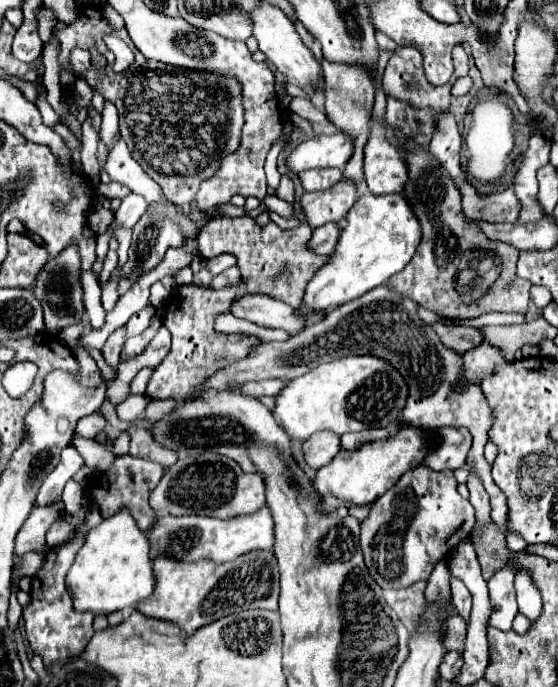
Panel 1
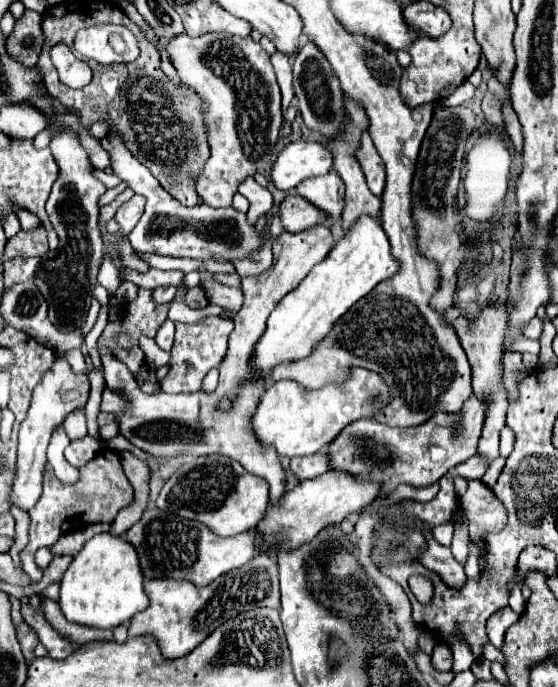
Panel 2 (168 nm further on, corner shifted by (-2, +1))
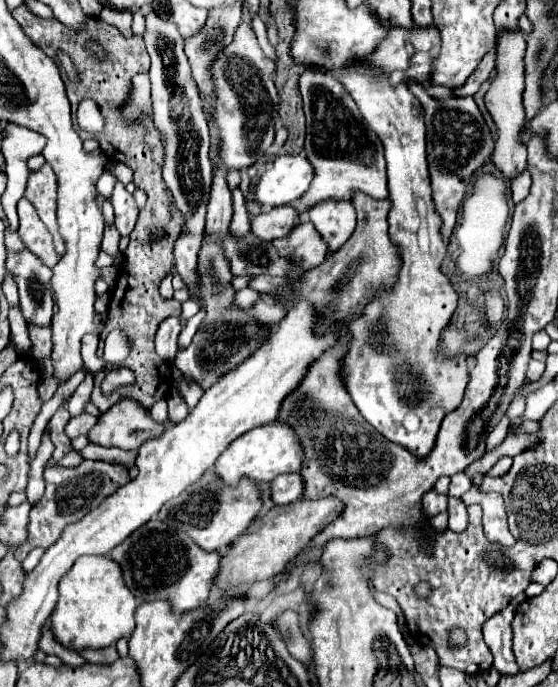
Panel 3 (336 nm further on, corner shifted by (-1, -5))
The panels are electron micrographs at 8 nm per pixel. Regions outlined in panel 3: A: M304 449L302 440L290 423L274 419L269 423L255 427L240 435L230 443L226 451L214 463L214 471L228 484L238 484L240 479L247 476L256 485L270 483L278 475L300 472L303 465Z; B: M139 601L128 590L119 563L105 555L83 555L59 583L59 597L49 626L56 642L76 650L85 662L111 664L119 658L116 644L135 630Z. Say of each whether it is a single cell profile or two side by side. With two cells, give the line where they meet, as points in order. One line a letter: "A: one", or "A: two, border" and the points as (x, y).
A: one
B: two, border (115, 644), (113, 643), (101, 649), (84, 647), (76, 650)

